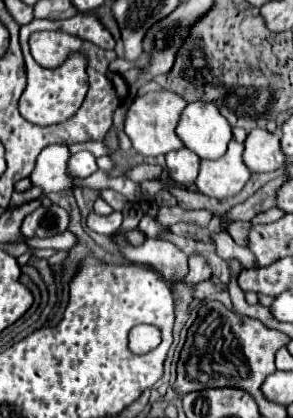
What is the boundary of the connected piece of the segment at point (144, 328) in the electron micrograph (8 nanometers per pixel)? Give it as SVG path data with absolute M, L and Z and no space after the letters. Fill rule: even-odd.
M141 324L129 332L129 348L135 354L145 354L149 350L155 350L159 342L161 342L161 332L155 326Z

